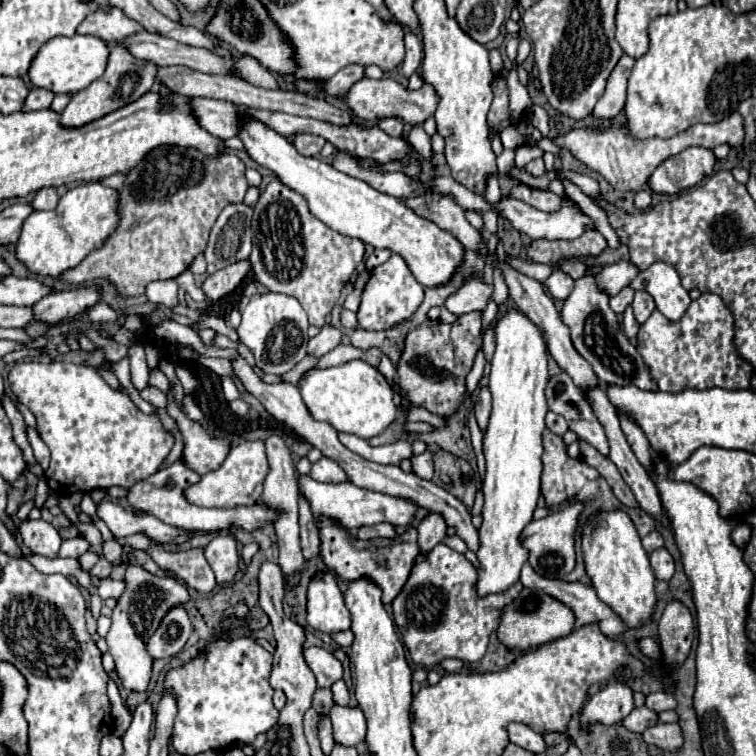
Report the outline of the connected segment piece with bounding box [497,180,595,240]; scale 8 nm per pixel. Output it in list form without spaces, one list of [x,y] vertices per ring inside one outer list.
[[[553,180],[553,182],[555,182],[555,192],[557,192],[557,196],[563,198],[563,206],[561,206],[559,210],[555,210],[555,212],[541,212],[541,210],[537,210],[537,208],[533,208],[533,206],[529,206],[529,204],[525,204],[525,202],[521,202],[521,200],[509,198],[509,200],[501,200],[501,202],[497,204],[497,212],[503,212],[505,218],[507,218],[517,230],[529,234],[529,236],[535,238],[535,240],[543,240],[543,238],[545,238],[545,240],[575,240],[575,238],[579,238],[587,228],[595,228],[593,218],[587,216],[587,214],[565,194],[565,186],[563,186],[559,180]]]

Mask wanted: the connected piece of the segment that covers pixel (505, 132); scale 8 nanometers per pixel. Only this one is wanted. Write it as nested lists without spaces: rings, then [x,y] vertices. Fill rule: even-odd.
[[[510,125],[501,131],[500,139],[503,148],[512,150],[515,150],[525,143],[525,137],[522,136],[513,125]]]

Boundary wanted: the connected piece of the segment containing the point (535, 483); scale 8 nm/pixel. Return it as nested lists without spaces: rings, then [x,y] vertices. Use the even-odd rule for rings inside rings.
[[[507,310],[495,324],[497,350],[491,360],[489,390],[493,396],[493,412],[483,436],[483,452],[487,474],[483,482],[483,524],[479,528],[477,550],[477,584],[479,598],[487,594],[503,594],[519,582],[521,566],[527,562],[529,552],[521,542],[521,532],[531,522],[541,494],[541,434],[545,430],[545,386],[549,380],[547,370],[547,344],[541,330],[517,310]]]

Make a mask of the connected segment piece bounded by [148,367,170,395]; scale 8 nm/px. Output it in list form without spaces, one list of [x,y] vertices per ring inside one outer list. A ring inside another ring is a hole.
[[[157,367],[150,370],[148,384],[150,386],[158,388],[166,395],[168,394],[170,389],[170,382],[168,378]]]

